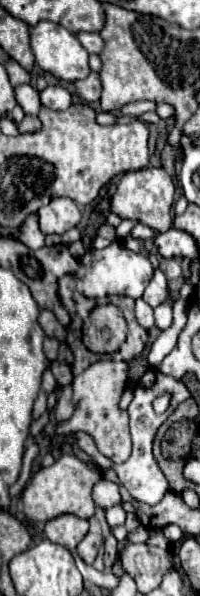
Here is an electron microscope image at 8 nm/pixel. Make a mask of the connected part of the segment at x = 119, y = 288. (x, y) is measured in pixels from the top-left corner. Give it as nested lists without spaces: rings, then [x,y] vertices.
[[[114,240],[102,250],[90,250],[80,258],[80,268],[76,272],[76,288],[88,298],[100,298],[108,294],[120,294],[130,298],[140,298],[152,280],[152,264],[148,256],[136,254],[122,246],[120,240]]]

